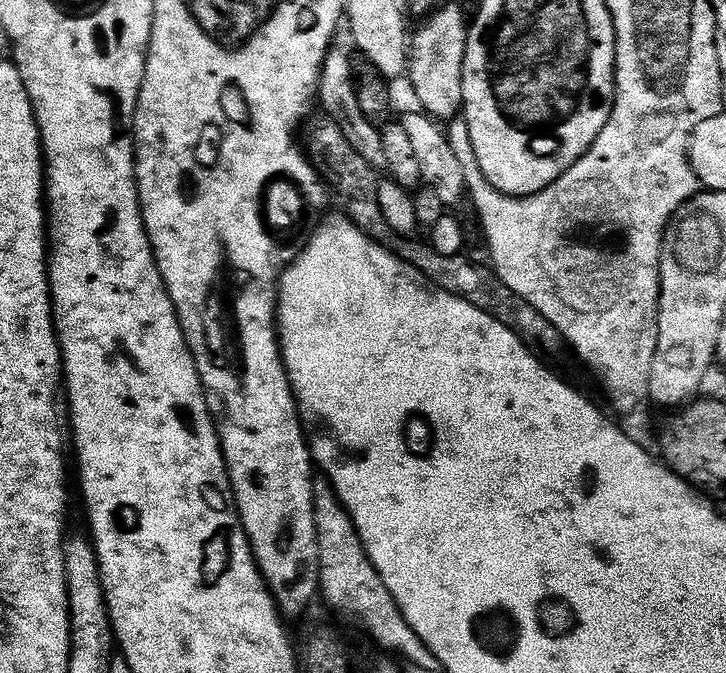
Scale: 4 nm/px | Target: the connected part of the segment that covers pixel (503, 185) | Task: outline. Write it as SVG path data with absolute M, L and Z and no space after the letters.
M468 136L474 158L490 186L508 196L529 196L558 178L594 142L592 136Z

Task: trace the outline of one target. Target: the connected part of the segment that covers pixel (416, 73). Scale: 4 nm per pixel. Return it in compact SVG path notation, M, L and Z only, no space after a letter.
M441 3L440 7L427 13L424 25L410 36L407 79L412 79L416 100L427 115L445 122L462 108L462 62L466 54L466 16L456 4Z

